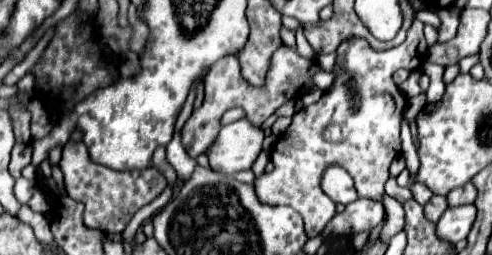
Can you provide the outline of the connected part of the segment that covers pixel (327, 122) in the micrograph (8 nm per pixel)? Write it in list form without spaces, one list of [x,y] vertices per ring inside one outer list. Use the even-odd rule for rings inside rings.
[[[413,20],[407,40],[389,50],[373,50],[365,38],[347,38],[337,48],[335,82],[327,88],[319,102],[305,106],[293,116],[287,132],[271,150],[275,170],[255,178],[255,192],[265,204],[285,204],[301,214],[309,238],[317,236],[325,220],[317,220],[317,192],[321,190],[321,174],[327,164],[343,166],[355,180],[359,198],[375,198],[383,202],[389,164],[401,154],[401,122],[405,112],[405,94],[391,80],[399,68],[417,70],[427,56],[423,22]]]

